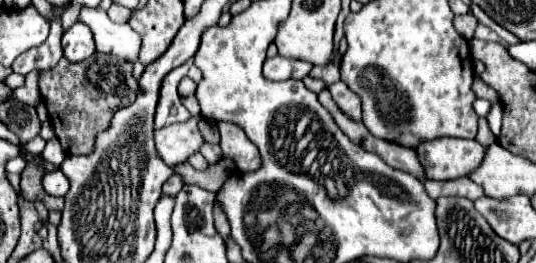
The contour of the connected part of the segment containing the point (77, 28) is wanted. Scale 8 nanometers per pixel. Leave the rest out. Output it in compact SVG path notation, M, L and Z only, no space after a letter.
M77 22L63 34L63 54L69 62L81 62L87 60L95 52L95 40L93 32Z

